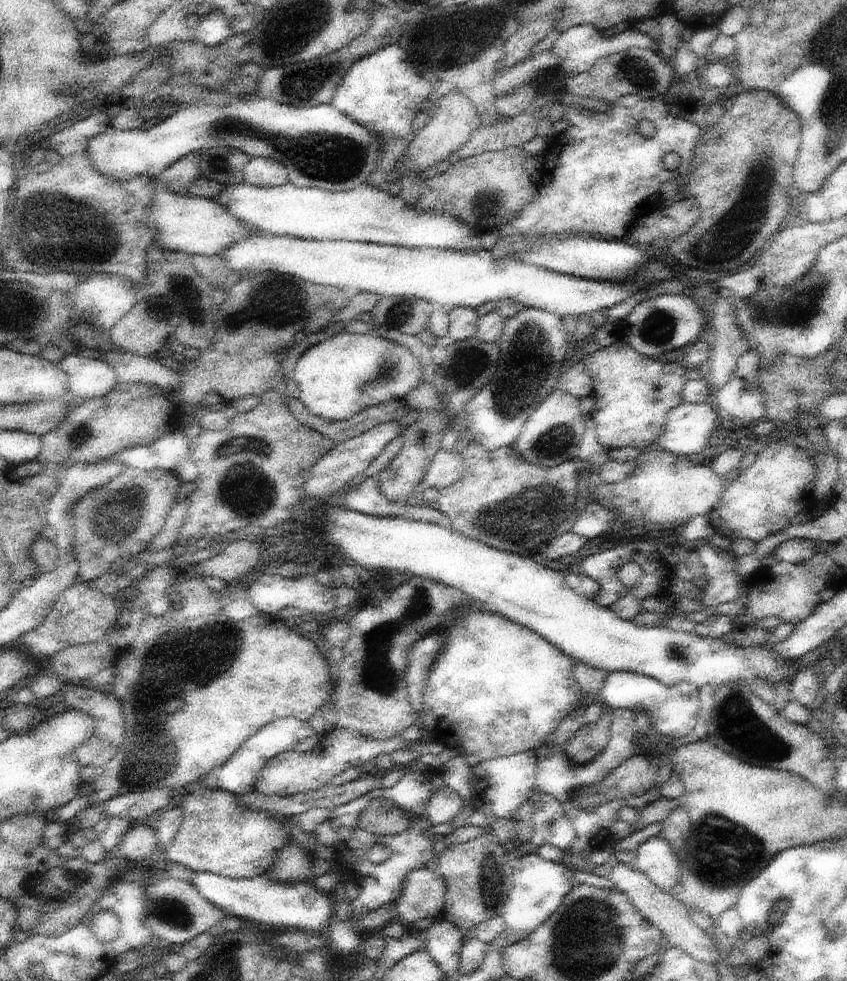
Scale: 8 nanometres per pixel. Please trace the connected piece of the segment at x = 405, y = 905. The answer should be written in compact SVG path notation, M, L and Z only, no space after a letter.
M422 867L413 870L404 879L401 895L396 900L397 920L410 927L423 918L441 917L446 885L440 872Z

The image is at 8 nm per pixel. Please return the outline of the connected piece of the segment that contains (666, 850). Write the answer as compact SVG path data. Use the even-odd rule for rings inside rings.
M660 836L642 843L637 852L637 869L642 871L662 890L672 893L672 887L681 880L682 860L671 844Z

